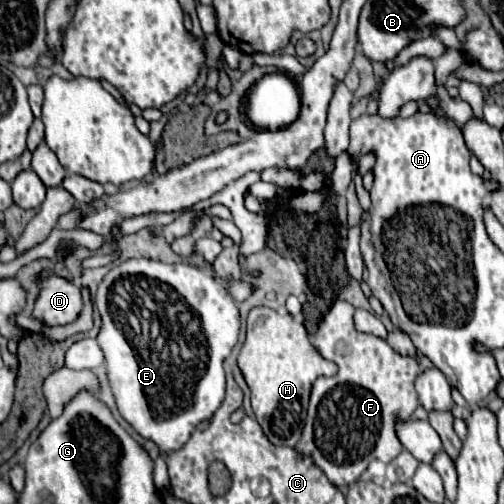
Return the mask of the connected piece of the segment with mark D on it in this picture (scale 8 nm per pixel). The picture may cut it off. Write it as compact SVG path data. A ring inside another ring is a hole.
M53 271L39 273L39 295L33 305L33 319L47 327L73 323L83 309L81 289Z

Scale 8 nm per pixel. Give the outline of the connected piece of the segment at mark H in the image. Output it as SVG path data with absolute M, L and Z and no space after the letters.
M255 307L249 313L247 339L245 339L241 353L239 353L239 367L245 375L247 385L251 387L251 403L253 403L253 411L255 411L259 425L263 427L265 435L269 437L269 441L273 445L287 445L287 447L295 447L297 441L301 439L313 381L321 375L335 375L337 373L337 365L333 365L333 361L325 361L317 353L317 349L313 349L313 343L309 341L309 333L303 323L297 323L293 319L293 315L289 315L289 313L279 313L269 307Z

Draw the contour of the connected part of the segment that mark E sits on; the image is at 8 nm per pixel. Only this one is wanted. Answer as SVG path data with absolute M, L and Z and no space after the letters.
M127 259L109 269L97 287L95 305L101 315L97 343L105 353L107 377L119 413L163 451L181 449L197 423L209 421L225 399L223 361L239 335L239 309L229 291L203 269L153 259Z

